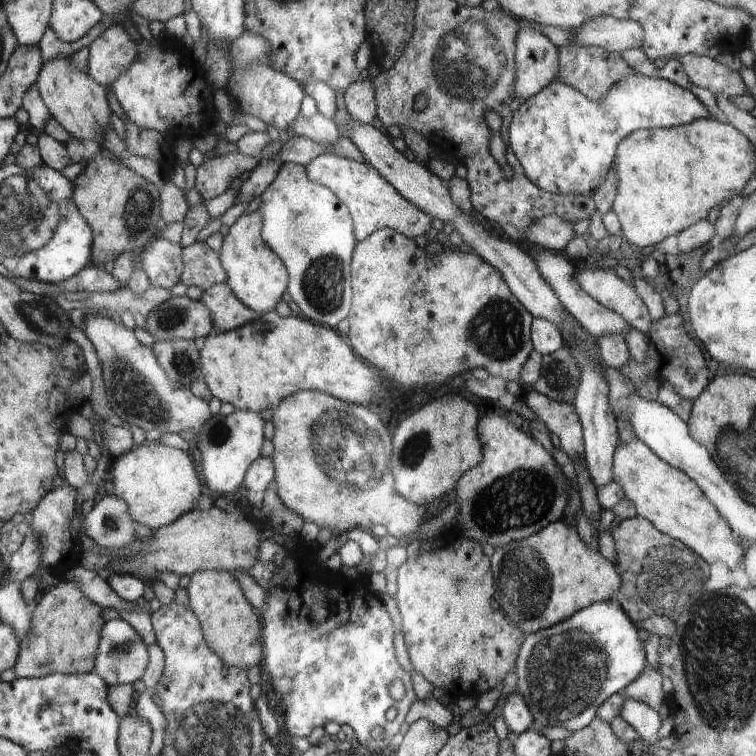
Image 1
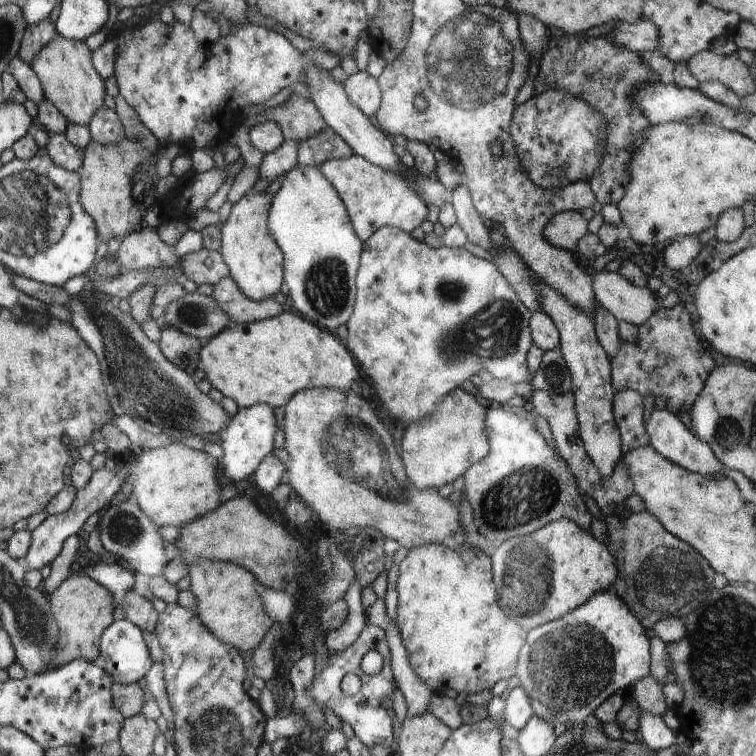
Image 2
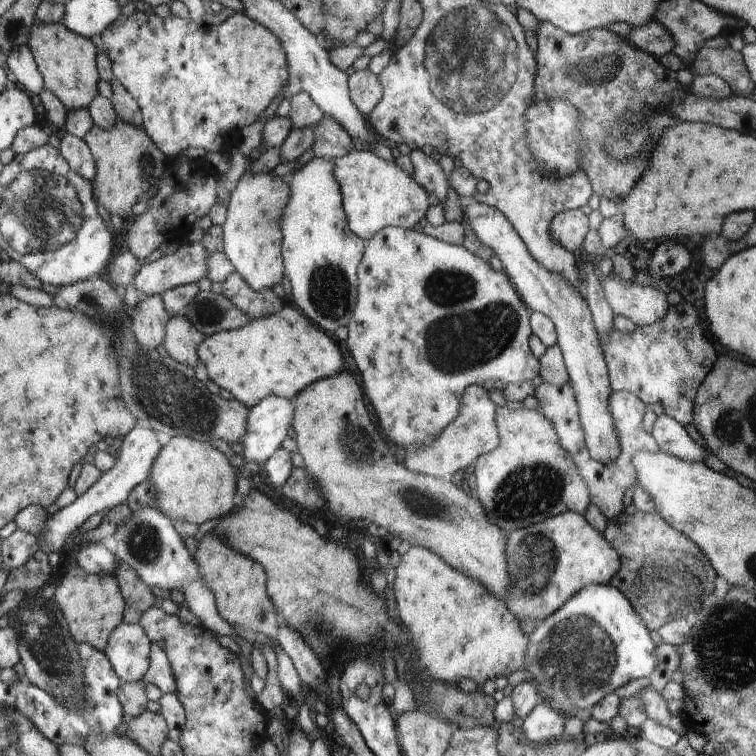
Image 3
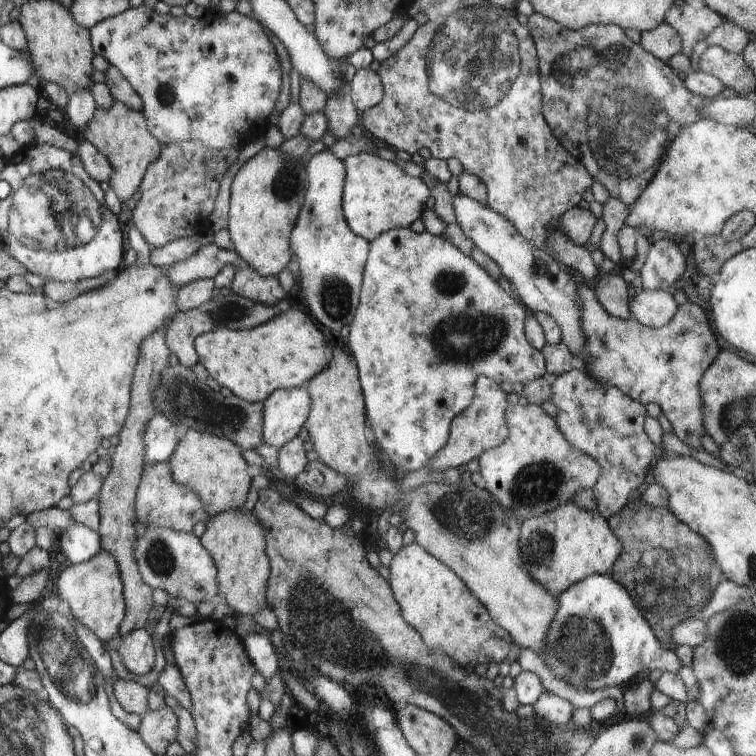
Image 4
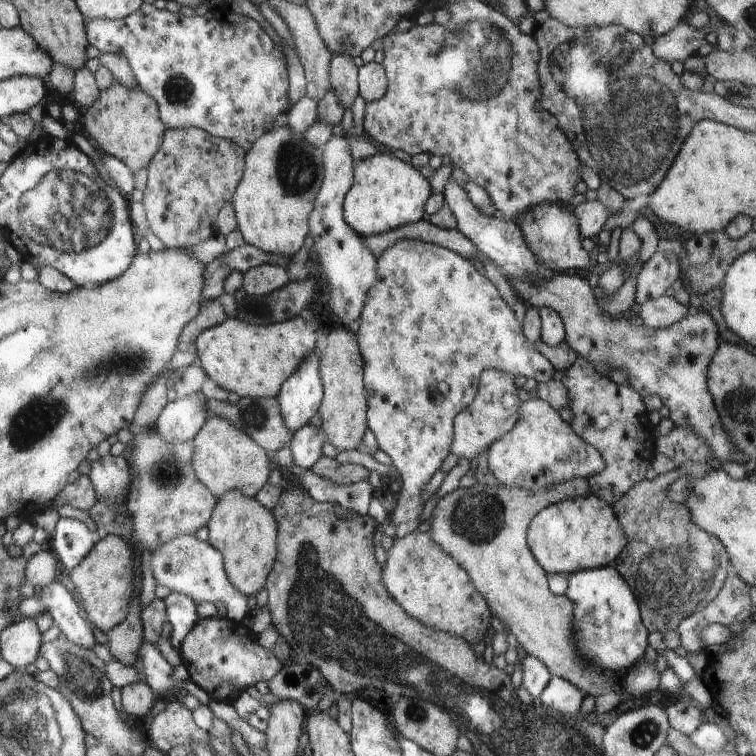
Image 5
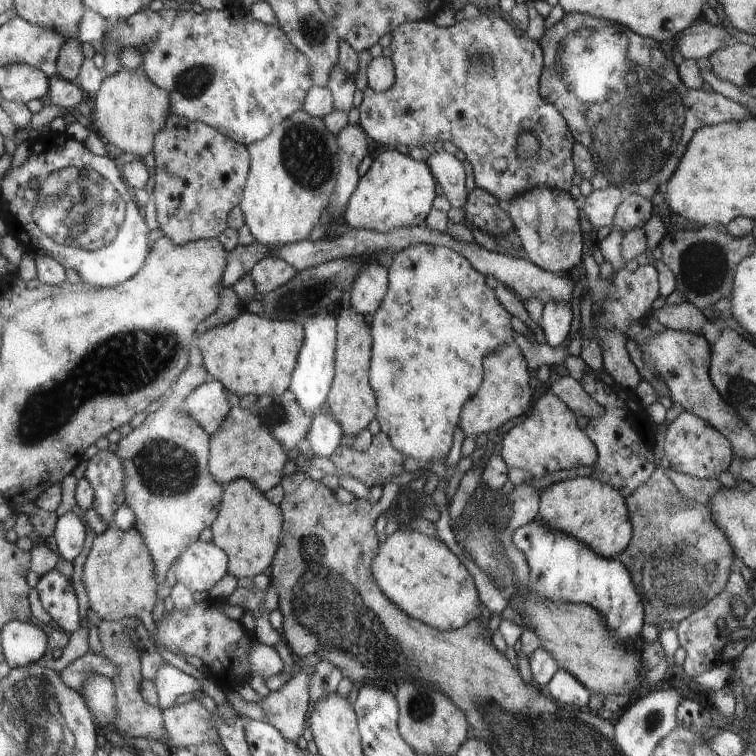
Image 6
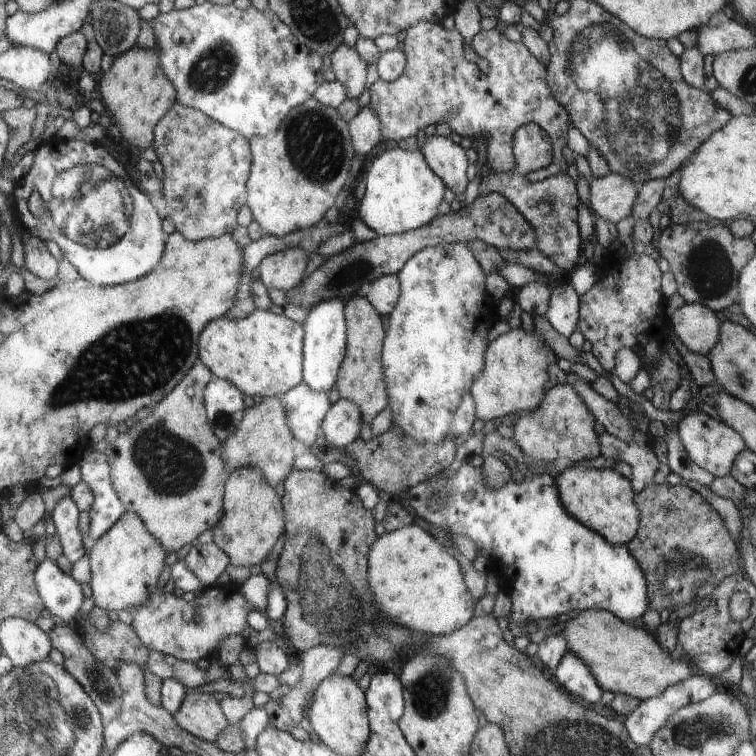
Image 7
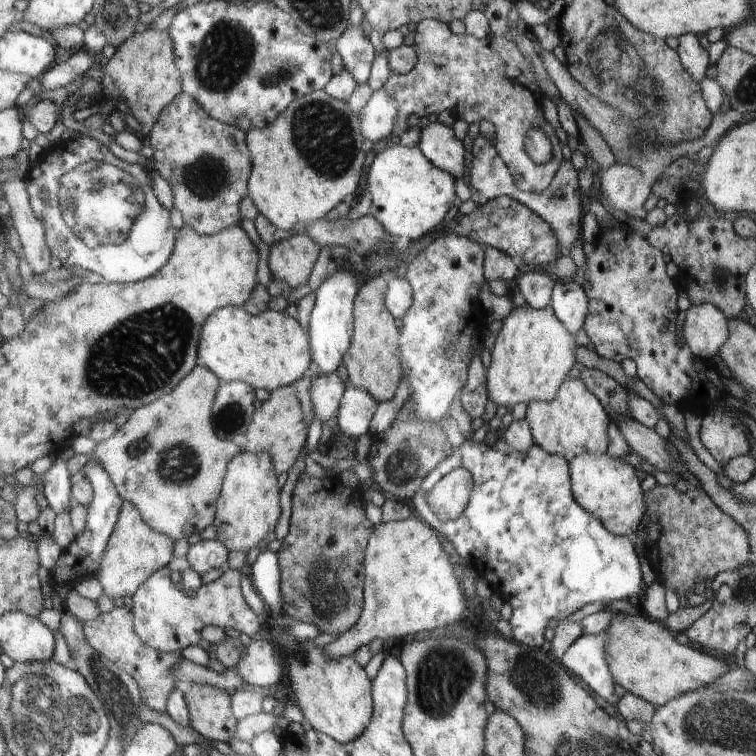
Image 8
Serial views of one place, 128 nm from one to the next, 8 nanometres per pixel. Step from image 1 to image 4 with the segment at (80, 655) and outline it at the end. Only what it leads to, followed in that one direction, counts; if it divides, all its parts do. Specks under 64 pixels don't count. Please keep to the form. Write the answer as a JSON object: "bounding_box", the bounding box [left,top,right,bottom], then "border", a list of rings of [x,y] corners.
{"bounding_box":[58,550,125,642],"border":[[[102,550],[97,558],[70,565],[58,578],[59,597],[76,620],[86,624],[104,642],[113,642],[125,620],[125,598],[118,562],[110,550]]]}

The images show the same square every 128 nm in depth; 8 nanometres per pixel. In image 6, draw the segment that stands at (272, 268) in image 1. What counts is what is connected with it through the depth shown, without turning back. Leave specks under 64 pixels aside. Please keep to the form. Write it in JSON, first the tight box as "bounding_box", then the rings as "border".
{"bounding_box":[238,110,340,245],"border":[[[304,110],[297,111],[273,129],[268,137],[250,145],[249,158],[254,158],[254,170],[249,170],[250,182],[245,182],[244,196],[238,207],[244,214],[245,225],[256,238],[258,245],[289,245],[307,240],[308,234],[328,208],[328,200],[334,194],[334,186],[338,186],[340,160],[337,134],[332,134],[322,119],[314,118]]]}

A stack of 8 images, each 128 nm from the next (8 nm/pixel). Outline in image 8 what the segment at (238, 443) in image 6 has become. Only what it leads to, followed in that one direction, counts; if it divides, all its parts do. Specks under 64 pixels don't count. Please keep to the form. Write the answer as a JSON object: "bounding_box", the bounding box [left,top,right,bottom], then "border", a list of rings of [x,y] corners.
{"bounding_box":[245,385,308,474],"border":[[[294,385],[273,390],[260,409],[255,409],[252,422],[245,434],[247,436],[246,452],[252,452],[252,454],[254,452],[268,452],[272,456],[274,470],[278,470],[278,474],[292,468],[292,464],[296,462],[296,458],[304,446],[304,440],[306,440],[308,424],[302,422],[303,411],[300,410],[298,398],[294,394],[296,394]]]}

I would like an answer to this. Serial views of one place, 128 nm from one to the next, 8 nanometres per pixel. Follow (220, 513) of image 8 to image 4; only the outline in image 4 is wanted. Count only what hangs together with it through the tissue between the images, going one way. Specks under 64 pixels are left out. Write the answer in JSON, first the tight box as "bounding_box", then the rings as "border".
{"bounding_box":[199,508,270,616],"border":[[[246,508],[240,510],[226,510],[221,514],[216,514],[214,518],[210,518],[206,522],[206,529],[203,535],[199,538],[202,546],[208,550],[208,554],[212,556],[216,567],[218,568],[218,594],[224,598],[231,612],[238,614],[250,614],[256,616],[260,610],[267,608],[266,592],[268,590],[270,574],[269,555],[266,554],[266,538],[265,531],[260,524],[260,520]]]}

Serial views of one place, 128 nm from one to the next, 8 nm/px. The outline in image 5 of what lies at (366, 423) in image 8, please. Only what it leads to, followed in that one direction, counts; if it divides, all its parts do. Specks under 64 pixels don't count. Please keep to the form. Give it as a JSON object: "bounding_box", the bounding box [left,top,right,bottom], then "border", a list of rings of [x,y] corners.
{"bounding_box":[288,422,327,470],"border":[[[318,422],[298,428],[288,444],[294,465],[311,470],[313,464],[323,455],[322,447],[326,441],[327,437],[320,430]]]}

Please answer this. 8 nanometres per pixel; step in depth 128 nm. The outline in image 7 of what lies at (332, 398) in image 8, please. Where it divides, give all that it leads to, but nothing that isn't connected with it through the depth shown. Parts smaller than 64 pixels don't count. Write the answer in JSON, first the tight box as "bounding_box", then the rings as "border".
{"bounding_box":[281,384,332,450],"border":[[[308,384],[296,385],[281,398],[282,406],[286,406],[286,420],[290,430],[298,442],[302,442],[304,450],[316,444],[323,434],[322,425],[329,413],[332,402],[330,391],[314,392]]]}

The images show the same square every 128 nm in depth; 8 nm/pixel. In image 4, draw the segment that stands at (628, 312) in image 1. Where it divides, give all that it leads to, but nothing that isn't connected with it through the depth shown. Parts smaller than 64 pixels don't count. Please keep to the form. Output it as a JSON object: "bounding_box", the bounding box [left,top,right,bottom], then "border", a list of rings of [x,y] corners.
{"bounding_box":[630,290,679,327],"border":[[[637,290],[630,302],[631,316],[646,327],[666,326],[677,316],[679,305],[674,301],[673,292],[661,290]]]}

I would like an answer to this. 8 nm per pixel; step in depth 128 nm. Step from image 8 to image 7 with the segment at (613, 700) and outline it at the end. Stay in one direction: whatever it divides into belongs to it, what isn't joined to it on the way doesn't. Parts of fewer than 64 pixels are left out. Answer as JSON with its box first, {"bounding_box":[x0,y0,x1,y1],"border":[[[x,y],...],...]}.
{"bounding_box":[554,652,602,702],"border":[[[567,652],[558,666],[554,669],[554,680],[572,696],[586,700],[586,702],[598,702],[602,697],[602,686],[598,684],[594,672],[586,666],[586,662],[572,652]]]}

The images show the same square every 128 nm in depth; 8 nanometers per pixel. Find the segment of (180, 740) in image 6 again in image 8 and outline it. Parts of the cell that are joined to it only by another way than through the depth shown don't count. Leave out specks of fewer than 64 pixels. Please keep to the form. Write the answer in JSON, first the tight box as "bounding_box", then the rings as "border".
{"bounding_box":[183,684,238,743],"border":[[[192,684],[192,688],[185,691],[183,697],[190,712],[189,726],[192,726],[199,735],[214,742],[222,740],[229,743],[234,738],[238,722],[232,712],[231,695],[228,691],[206,684]]]}

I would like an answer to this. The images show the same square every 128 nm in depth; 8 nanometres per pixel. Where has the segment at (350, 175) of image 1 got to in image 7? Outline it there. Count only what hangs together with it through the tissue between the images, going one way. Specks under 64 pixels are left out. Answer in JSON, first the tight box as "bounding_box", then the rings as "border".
{"bounding_box":[359,147,444,235],"border":[[[400,147],[387,149],[380,154],[370,166],[366,178],[366,192],[360,200],[359,218],[378,235],[395,235],[420,229],[434,221],[438,212],[438,204],[442,202],[444,182],[434,174],[430,166],[426,166],[421,150],[408,151]]]}

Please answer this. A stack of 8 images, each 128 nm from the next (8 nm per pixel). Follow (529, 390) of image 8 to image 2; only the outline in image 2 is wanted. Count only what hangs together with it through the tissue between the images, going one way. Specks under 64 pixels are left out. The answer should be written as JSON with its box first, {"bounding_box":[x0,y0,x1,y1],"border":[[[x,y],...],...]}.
{"bounding_box":[402,387,490,491],"border":[[[458,387],[442,398],[432,416],[406,427],[402,448],[406,476],[410,482],[414,482],[414,488],[447,491],[458,476],[462,476],[470,466],[476,465],[490,452],[484,408],[476,402],[476,396],[470,396],[470,393]]]}

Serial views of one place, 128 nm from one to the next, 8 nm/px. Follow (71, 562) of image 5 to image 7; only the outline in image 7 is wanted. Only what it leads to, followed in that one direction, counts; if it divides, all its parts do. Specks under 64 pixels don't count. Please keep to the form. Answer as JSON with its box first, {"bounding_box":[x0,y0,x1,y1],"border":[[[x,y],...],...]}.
{"bounding_box":[52,496,86,564],"border":[[[66,496],[58,502],[56,510],[53,510],[52,517],[55,521],[57,532],[62,538],[65,548],[65,556],[76,564],[86,554],[86,539],[80,530],[80,516],[82,511],[73,496]]]}

